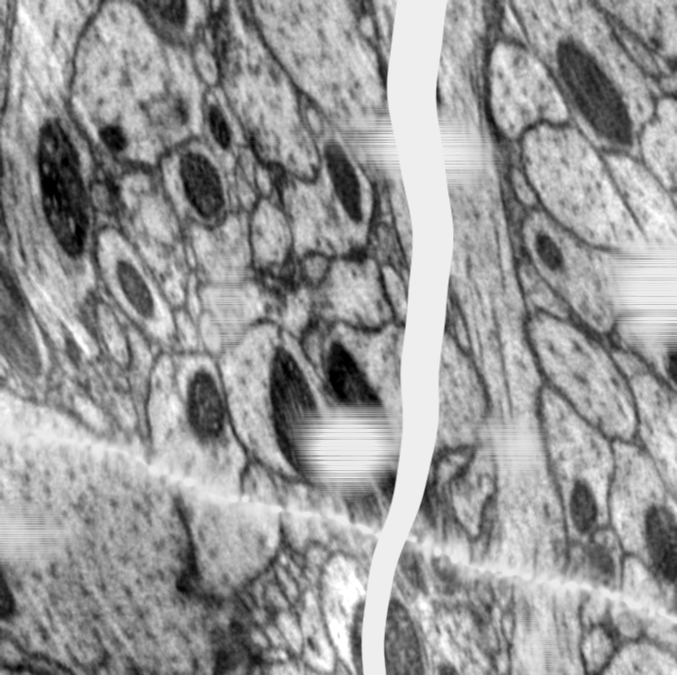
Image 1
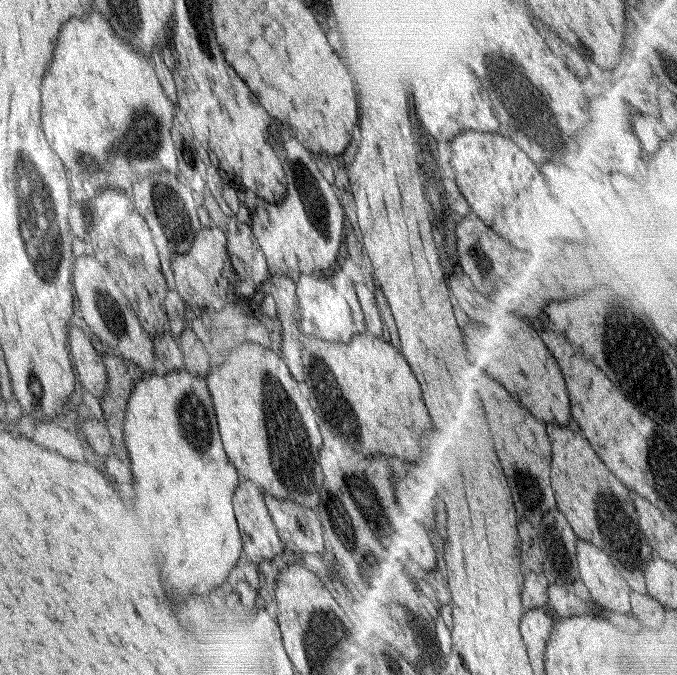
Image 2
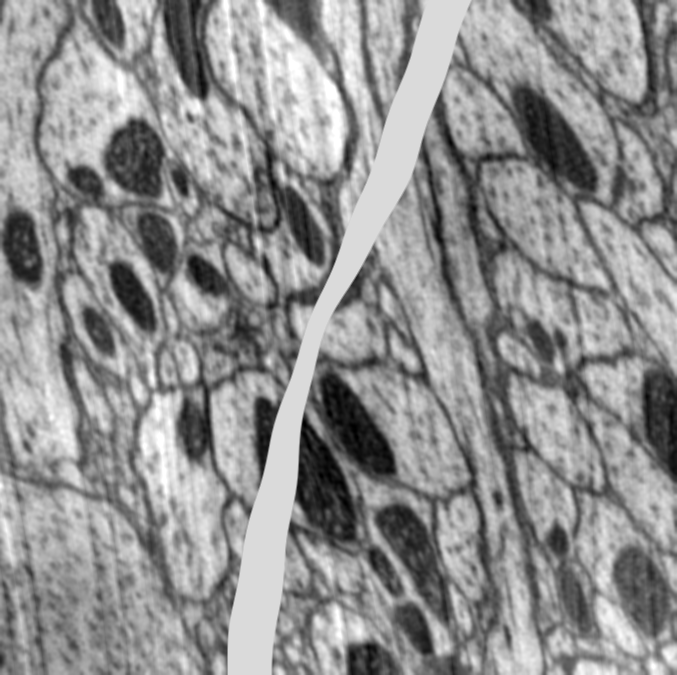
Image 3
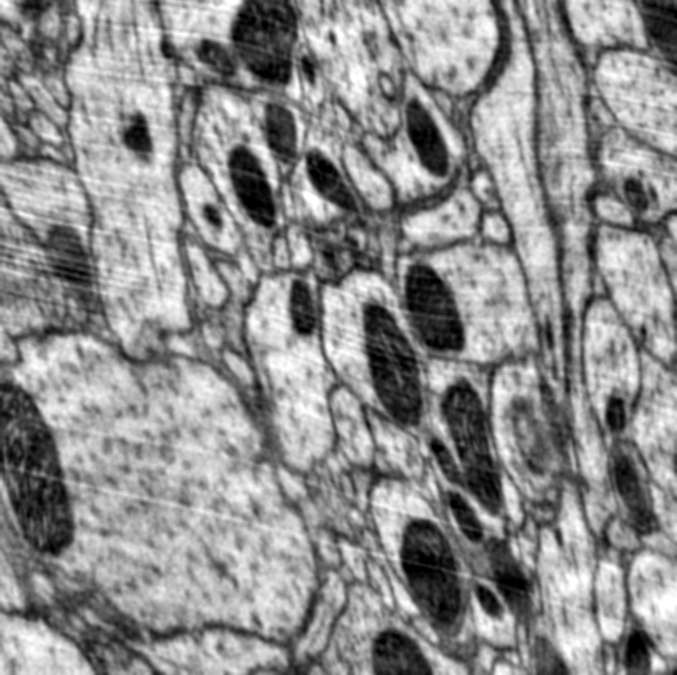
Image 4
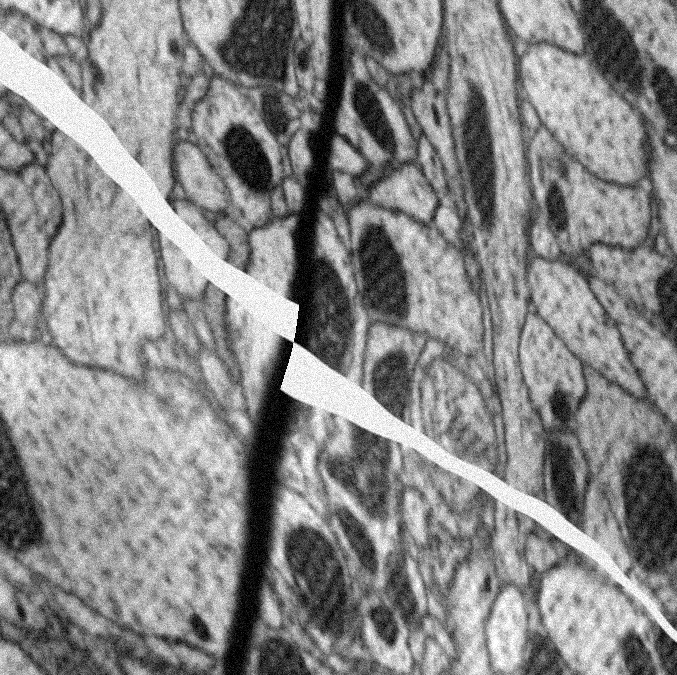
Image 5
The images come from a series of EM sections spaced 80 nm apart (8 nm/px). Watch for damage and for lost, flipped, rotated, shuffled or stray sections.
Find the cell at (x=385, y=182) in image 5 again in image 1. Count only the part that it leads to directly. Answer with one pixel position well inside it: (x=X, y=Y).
(x=353, y=292)

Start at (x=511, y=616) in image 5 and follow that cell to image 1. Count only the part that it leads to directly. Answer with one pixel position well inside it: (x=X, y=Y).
(x=597, y=648)

